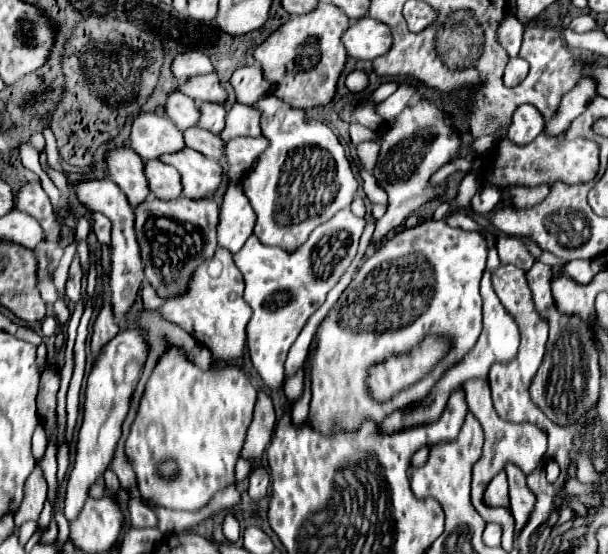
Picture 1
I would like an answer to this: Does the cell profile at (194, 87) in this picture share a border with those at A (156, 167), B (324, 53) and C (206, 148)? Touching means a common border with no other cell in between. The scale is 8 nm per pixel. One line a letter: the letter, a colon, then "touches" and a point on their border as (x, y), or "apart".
A: apart
B: apart
C: apart

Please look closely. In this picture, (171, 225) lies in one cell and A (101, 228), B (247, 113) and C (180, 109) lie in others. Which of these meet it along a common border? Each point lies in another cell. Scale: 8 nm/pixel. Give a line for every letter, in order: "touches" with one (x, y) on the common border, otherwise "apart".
A: apart
B: apart
C: apart

